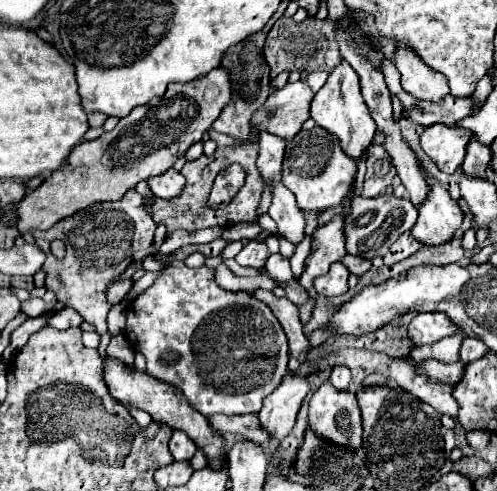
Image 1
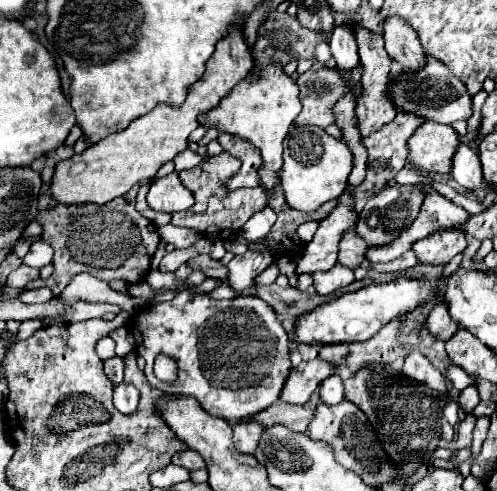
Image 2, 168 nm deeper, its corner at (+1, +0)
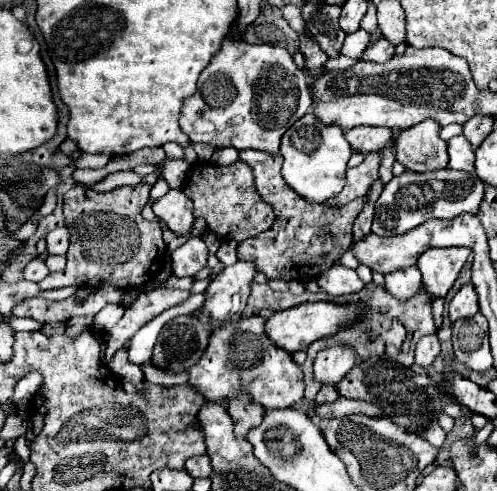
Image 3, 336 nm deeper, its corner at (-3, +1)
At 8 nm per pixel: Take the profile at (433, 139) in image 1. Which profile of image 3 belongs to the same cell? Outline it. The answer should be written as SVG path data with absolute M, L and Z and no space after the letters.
M424 120L394 136L394 154L412 172L430 172L448 166L448 142L440 138L440 124Z

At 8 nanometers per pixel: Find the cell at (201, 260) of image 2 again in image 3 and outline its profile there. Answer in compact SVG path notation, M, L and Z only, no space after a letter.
M190 238L184 246L172 252L170 264L176 276L196 276L208 264L208 248L202 238Z

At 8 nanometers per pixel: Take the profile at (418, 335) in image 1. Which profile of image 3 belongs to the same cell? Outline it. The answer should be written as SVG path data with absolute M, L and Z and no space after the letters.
M472 284L462 286L462 290L458 290L458 294L450 300L450 320L456 322L460 318L470 318L476 312L478 312L476 290L472 288Z

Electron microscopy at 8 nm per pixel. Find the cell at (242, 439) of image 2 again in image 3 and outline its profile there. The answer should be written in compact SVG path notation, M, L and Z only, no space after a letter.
M234 400L226 406L226 410L232 416L236 438L246 438L248 432L258 426L266 414L264 408L260 408L258 404L248 404L248 400Z

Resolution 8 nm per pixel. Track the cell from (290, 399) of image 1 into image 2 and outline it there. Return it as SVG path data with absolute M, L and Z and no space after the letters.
M316 359L316 361L302 361L298 367L290 371L290 377L282 389L280 401L302 405L310 399L310 395L316 391L316 387L322 383L322 379L328 379L334 375L336 367L330 361Z

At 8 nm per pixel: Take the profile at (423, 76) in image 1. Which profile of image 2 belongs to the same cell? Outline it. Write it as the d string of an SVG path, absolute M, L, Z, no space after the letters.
M388 17L384 21L386 51L392 59L396 59L404 69L422 69L424 65L424 49L412 31L412 27L402 17Z

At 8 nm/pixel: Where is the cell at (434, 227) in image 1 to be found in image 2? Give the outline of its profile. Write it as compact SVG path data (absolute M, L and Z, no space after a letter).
M460 229L436 231L430 237L416 241L412 249L422 265L446 265L454 255L466 249L466 237Z

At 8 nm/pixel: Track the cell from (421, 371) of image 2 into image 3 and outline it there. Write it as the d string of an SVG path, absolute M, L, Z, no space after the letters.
M424 336L418 346L416 346L416 356L414 356L414 364L420 366L420 368L430 368L434 358L438 356L440 352L440 342L436 336Z

